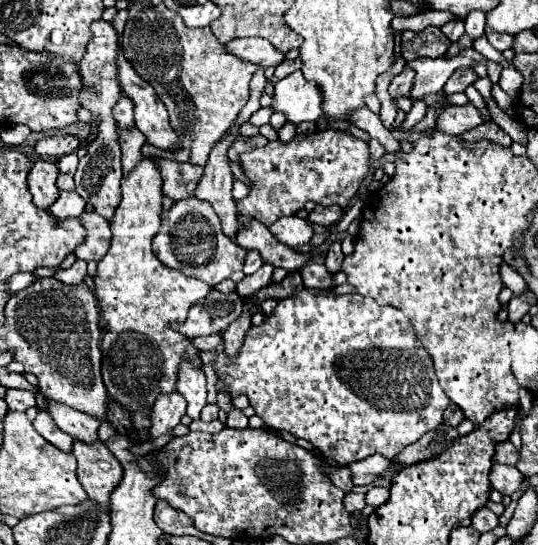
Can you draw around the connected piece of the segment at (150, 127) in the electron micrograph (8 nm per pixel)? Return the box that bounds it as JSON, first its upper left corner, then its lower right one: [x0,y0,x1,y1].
[119,53,179,151]

